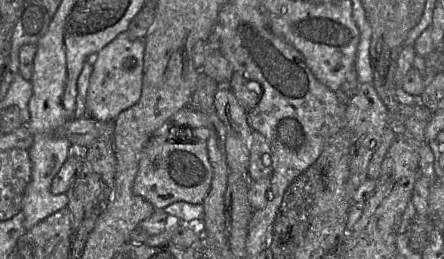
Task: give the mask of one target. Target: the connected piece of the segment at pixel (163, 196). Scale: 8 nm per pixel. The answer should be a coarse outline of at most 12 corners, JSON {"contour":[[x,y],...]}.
{"contour":[[172,126],[141,153],[133,193],[157,211],[202,204],[207,127]]}

